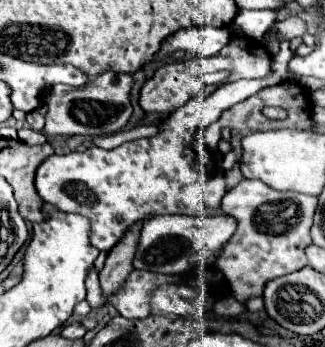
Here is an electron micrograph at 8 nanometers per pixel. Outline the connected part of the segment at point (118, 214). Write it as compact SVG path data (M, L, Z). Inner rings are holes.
M288 40L280 43L280 52L272 56L274 68L270 78L236 80L220 86L214 94L192 98L180 110L168 116L168 122L152 138L138 138L120 144L118 148L90 148L86 152L70 152L64 156L52 154L36 170L36 190L44 202L52 202L60 210L84 214L92 222L92 244L98 250L110 250L130 224L156 214L192 214L212 216L214 210L202 206L202 184L206 182L204 164L194 148L200 128L210 126L230 106L244 102L266 86L280 84L288 78L286 64L292 58Z

